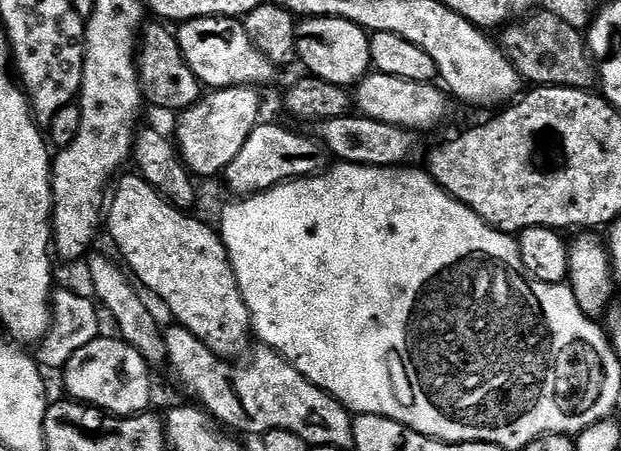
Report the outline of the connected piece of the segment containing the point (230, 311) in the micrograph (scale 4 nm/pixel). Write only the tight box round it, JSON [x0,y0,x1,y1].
[107,172,243,343]

